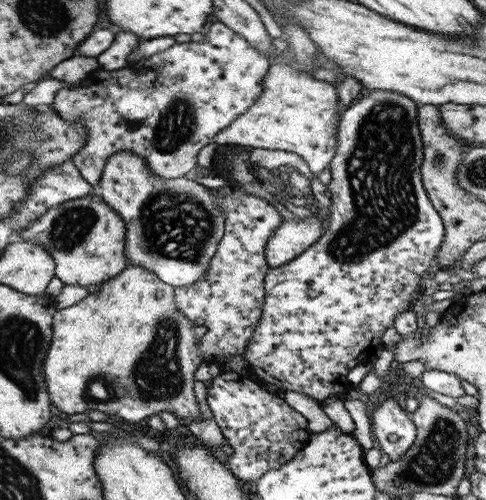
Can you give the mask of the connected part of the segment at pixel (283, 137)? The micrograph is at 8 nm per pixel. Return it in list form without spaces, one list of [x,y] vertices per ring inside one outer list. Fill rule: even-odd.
[[[270,64],[262,78],[261,88],[258,97],[236,116],[229,127],[215,135],[210,143],[216,143],[221,149],[230,145],[296,153],[312,174],[310,195],[316,202],[314,208],[319,211],[318,218],[325,230],[331,194],[317,177],[320,171],[329,167],[336,149],[336,129],[342,111],[337,102],[336,88],[288,64]]]

